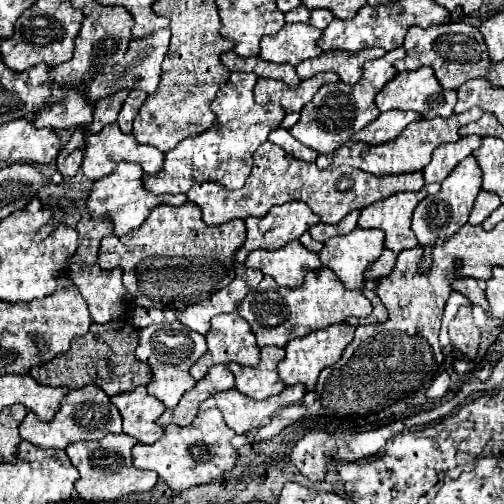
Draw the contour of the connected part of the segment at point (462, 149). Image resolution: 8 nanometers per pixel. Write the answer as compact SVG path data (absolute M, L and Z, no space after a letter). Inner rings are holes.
M464 136L454 144L442 144L440 148L436 148L436 152L432 152L430 164L422 170L424 182L426 184L442 182L452 172L452 168L460 160L470 156L472 150L476 150L480 144L482 144L480 136Z

